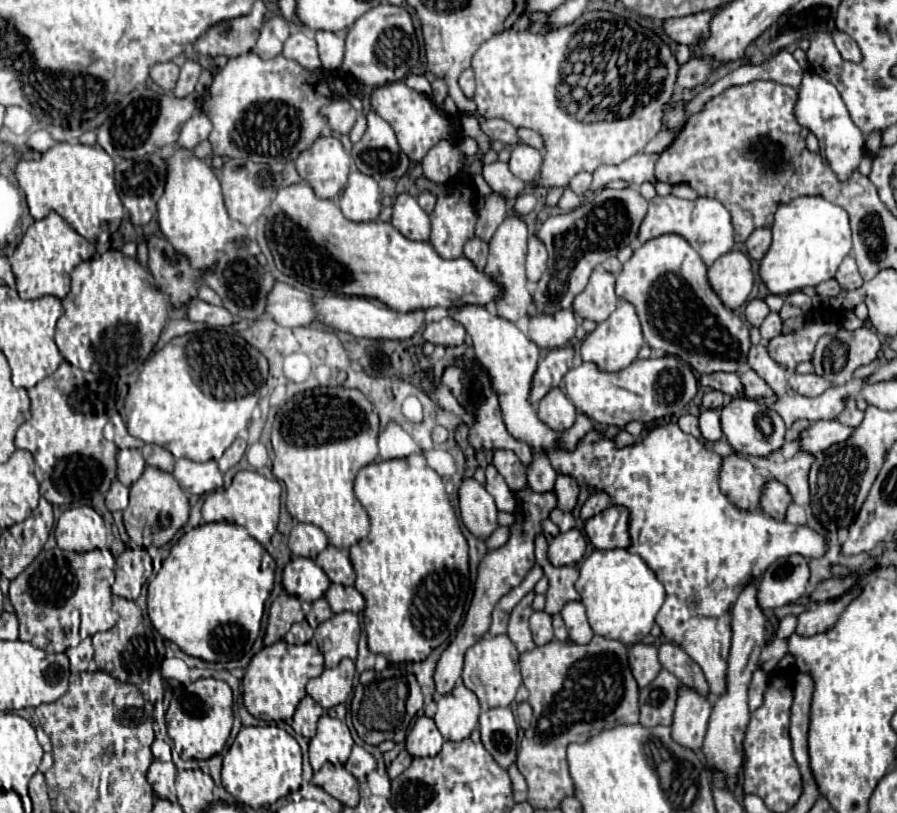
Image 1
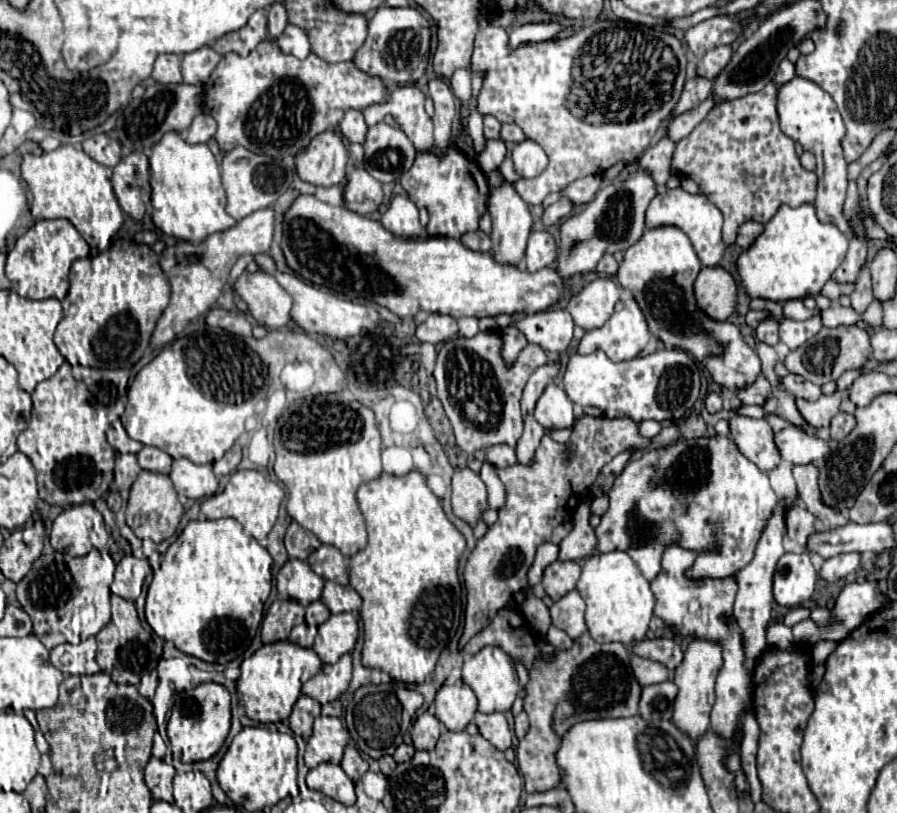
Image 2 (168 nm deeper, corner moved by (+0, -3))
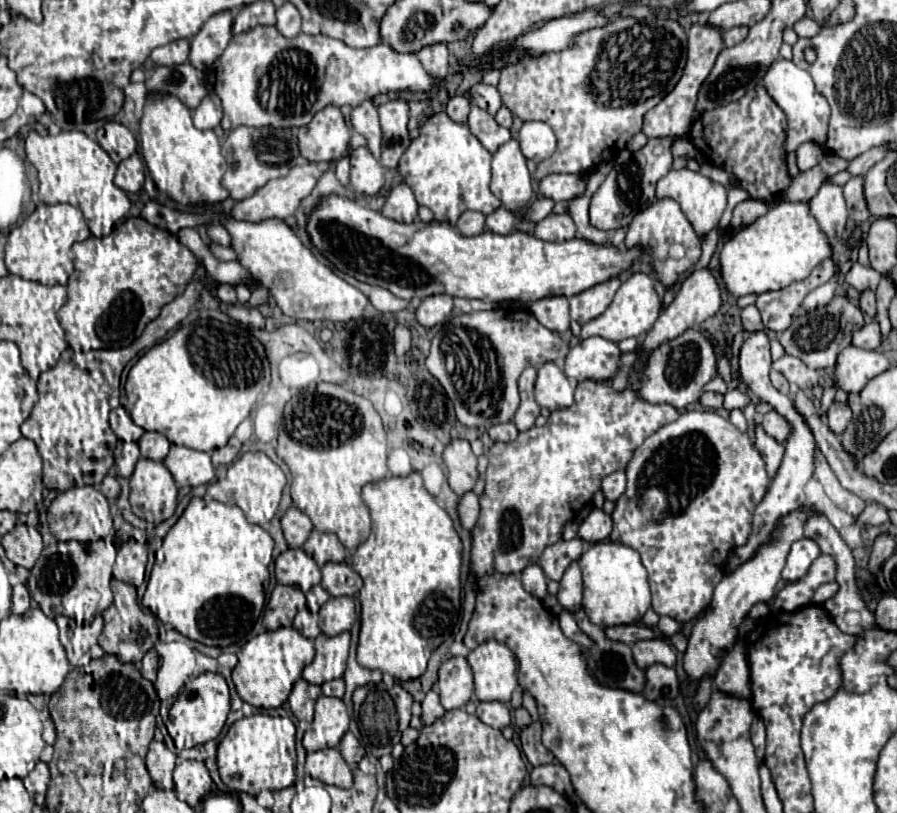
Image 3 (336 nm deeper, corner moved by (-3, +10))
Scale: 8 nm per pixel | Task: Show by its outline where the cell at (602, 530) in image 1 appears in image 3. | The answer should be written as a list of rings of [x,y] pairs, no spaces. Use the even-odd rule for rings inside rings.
[[[686,410],[678,420],[662,426],[636,448],[626,466],[626,476],[626,492],[616,500],[616,510],[612,512],[614,528],[610,540],[640,552],[642,564],[648,570],[652,610],[676,622],[690,622],[710,604],[716,584],[724,578],[722,566],[728,552],[748,540],[752,512],[770,484],[764,460],[748,434],[740,432],[730,420],[712,410]]]

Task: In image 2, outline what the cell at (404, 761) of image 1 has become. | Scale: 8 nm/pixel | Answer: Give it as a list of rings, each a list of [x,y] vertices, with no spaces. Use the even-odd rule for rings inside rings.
[[[399,745],[397,747],[397,751],[395,751],[395,755],[393,755],[393,759],[395,759],[395,763],[405,763],[405,761],[411,761],[411,757],[415,755],[415,749],[413,749],[413,745]]]

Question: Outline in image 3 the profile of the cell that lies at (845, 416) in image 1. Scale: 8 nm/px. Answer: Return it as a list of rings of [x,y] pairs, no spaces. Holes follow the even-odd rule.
[[[834,402],[830,408],[828,408],[828,426],[834,434],[842,434],[848,426],[848,422],[852,420],[852,412],[850,412],[850,406],[848,404],[838,404]]]

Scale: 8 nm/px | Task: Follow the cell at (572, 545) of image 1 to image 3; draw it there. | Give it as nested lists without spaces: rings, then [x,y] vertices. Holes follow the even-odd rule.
[[[594,508],[588,518],[580,524],[580,530],[578,530],[578,536],[586,542],[602,542],[610,536],[612,532],[612,518],[610,514]]]

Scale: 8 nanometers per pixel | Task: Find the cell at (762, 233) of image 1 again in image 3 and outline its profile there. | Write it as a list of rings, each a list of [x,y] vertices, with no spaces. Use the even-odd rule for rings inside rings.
[[[746,200],[746,202],[740,202],[736,204],[734,208],[734,216],[732,216],[732,228],[734,230],[740,230],[748,224],[752,224],[758,216],[766,214],[768,212],[768,206],[760,200]]]

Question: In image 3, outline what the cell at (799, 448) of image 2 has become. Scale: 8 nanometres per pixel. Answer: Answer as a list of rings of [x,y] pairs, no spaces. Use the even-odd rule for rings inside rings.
[[[776,412],[764,414],[760,418],[760,426],[768,436],[776,438],[778,442],[786,442],[786,432],[790,432],[790,424],[786,424],[786,420],[782,420],[782,416],[778,416]]]

